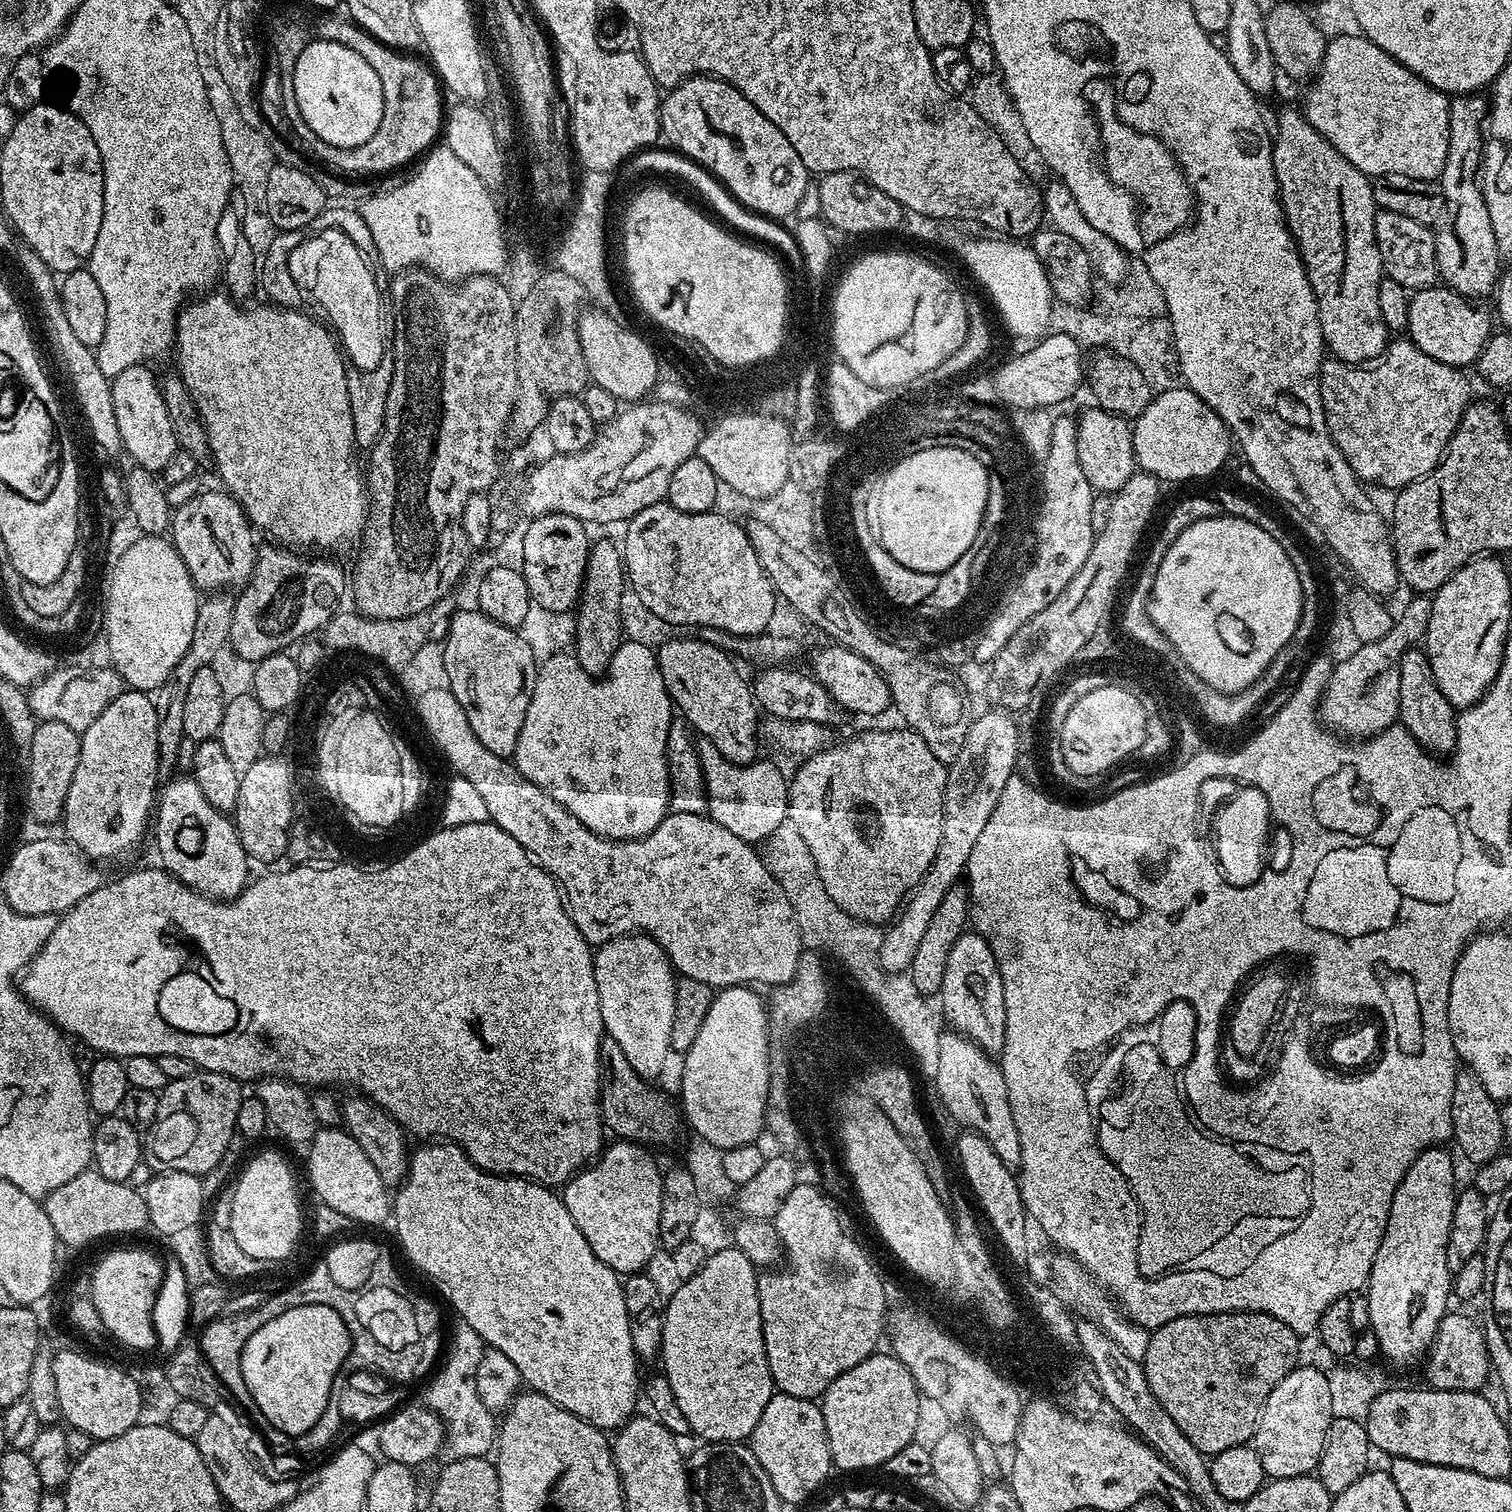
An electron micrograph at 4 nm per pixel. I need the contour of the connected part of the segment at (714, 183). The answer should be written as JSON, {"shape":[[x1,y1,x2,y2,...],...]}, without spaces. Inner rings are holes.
{"shape":[[647,148,630,156,625,163,624,171,626,170,627,174,630,176,644,174,647,171,676,176,678,179,692,186,704,199,708,200,709,204,717,212,715,215,719,219,724,218,726,220,724,222,731,229,743,235,750,234,756,236,776,246,782,252,783,255,781,254,781,257,785,260,786,264,788,262,794,269,799,271,804,268,801,250,796,243,795,236,788,228,786,230,784,227,778,225,781,223,747,209,711,172,708,171,708,169,704,168,701,164,697,164,695,160,691,160,683,153,679,153,670,148,665,148,666,150,658,149,659,148]]}

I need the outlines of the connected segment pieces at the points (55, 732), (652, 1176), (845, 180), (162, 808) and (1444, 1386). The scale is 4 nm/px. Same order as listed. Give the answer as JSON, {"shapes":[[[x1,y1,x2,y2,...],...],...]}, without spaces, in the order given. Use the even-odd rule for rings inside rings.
{"shapes":[[[48,721,37,723,31,746,27,750,32,754,31,791,26,796,32,816,40,824,52,824,64,814,66,794,70,782,74,782,74,770,78,770,81,733,75,732,62,722]],[[631,1140,609,1143,591,1164,580,1169,562,1188,562,1199,574,1226,582,1230,582,1238,590,1242,590,1250,603,1264,618,1274,640,1274,647,1269,650,1258,660,1244,660,1215,662,1214,662,1168,656,1165,647,1147]],[[826,172,819,177,820,189,816,196,820,199,819,215,824,223,838,226,849,237,864,236,867,232,888,232,899,229,905,209,899,202,878,190,870,181,855,172]],[[184,776,167,781,158,796,154,828,156,824,159,863,196,892,215,899,232,899,249,883,250,858,237,836,235,823,210,804,195,779]],[[1449,1311,1442,1318,1436,1336,1432,1339,1423,1368,1429,1388,1436,1388,1439,1392,1480,1392,1492,1372,1483,1327,1460,1312]]]}

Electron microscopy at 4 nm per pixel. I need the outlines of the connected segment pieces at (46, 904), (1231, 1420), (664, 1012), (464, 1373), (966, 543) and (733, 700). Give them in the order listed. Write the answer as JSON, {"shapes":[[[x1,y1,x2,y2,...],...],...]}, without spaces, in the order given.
{"shapes":[[[67,839,32,840,24,844,8,860,4,868,3,899,15,912,27,916,56,916,75,906,79,900,94,894,106,876,75,844]],[[1215,1312,1205,1316,1183,1316,1166,1322,1149,1335,1142,1367,1152,1396,1158,1398,1162,1410,1166,1410,1170,1418,1174,1418,1174,1426,1178,1426,1178,1430,1182,1430,1182,1434,1186,1434,1186,1438,1190,1438,1190,1442,1194,1442,1194,1446,1198,1446,1198,1450,1203,1452,1205,1457,1211,1458,1222,1450,1230,1450,1239,1444,1248,1444,1255,1437,1260,1411,1266,1398,1270,1398,1270,1390,1274,1390,1274,1386,1278,1386,1278,1382,1282,1382,1282,1378,1286,1378,1286,1374,1293,1372,1301,1363,1300,1344,1301,1337,1297,1336,1294,1330,1290,1330,1286,1322,1278,1322,1278,1318,1274,1318,1269,1312]],[[625,934,613,937,601,945,593,955,595,984,598,986,599,1009,605,1033,618,1042,623,1056,640,1077,655,1081,671,1055,671,1027,674,1022,674,998,676,997,676,972,655,939,647,934]],[[453,1327,450,1338,452,1345,448,1348,448,1357,428,1388,426,1404,440,1417,440,1423,444,1425,446,1452,449,1452,449,1457,458,1460,471,1456,487,1457,494,1448,494,1414,486,1410,486,1406,482,1406,482,1398,478,1398,476,1385,478,1361,482,1358,486,1345,472,1328,469,1332,460,1332]],[[945,446,915,449,900,456,902,466,890,470,875,497,878,535,886,551,910,570,944,573,966,553,980,529,988,501,989,469,966,450]],[[697,638,666,640,658,648,660,673,679,715,730,763,753,763,760,748,756,737,758,705,749,681,744,681,743,674,736,669,737,661,729,653]]]}

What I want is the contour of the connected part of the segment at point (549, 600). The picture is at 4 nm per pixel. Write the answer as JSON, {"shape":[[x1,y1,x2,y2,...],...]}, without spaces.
{"shape":[[551,512,535,517,528,529,523,529,522,558,524,581,532,596,532,603,546,610,571,613,577,607,584,588,584,571,588,565,590,539,585,521]]}

